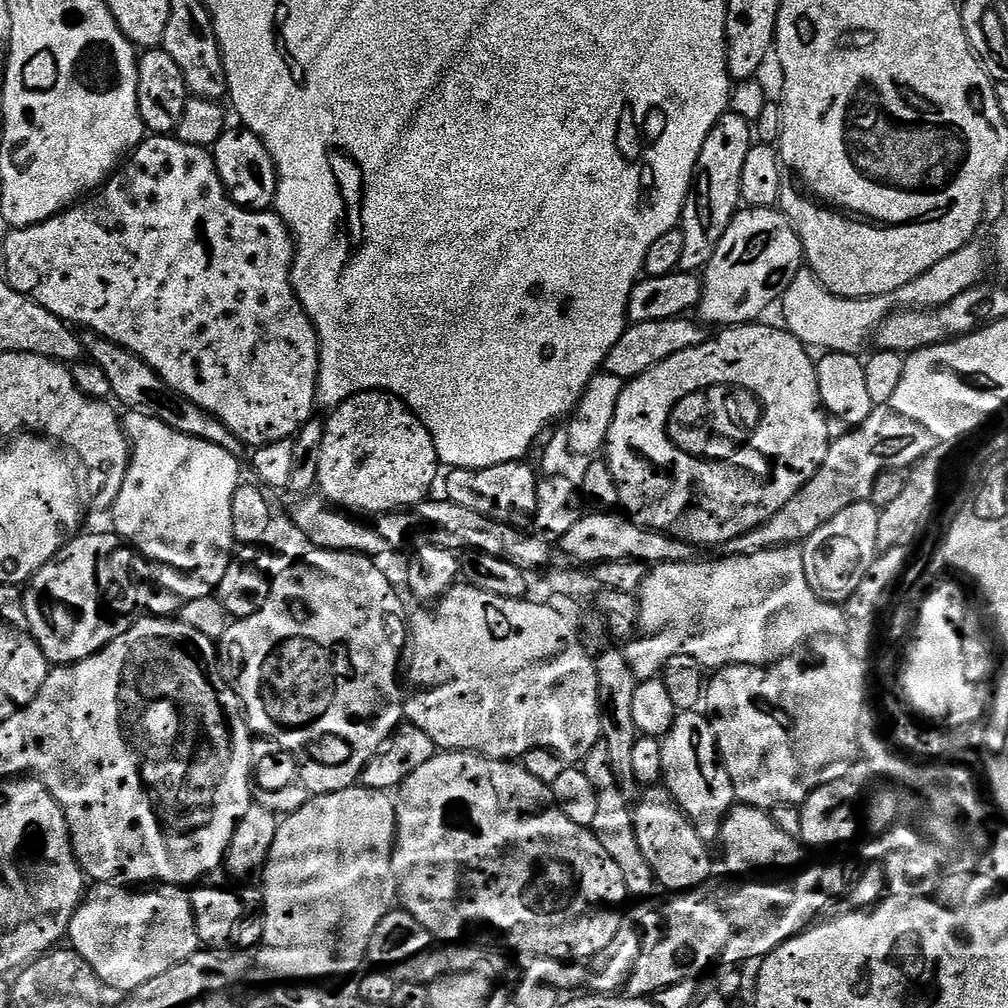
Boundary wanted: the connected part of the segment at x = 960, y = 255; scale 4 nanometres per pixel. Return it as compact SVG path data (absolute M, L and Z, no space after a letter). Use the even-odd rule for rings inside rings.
M979 243L968 244L962 250L954 250L950 258L942 258L938 266L930 266L926 274L918 274L914 282L906 282L897 292L886 296L870 296L859 300L850 300L847 296L835 296L829 288L810 270L802 270L790 282L782 297L784 304L783 327L793 332L802 343L824 352L863 353L864 343L873 339L880 325L900 310L927 310L941 308L949 304L958 294L976 287L981 279L980 271L984 268L984 252ZM813 344L813 345L812 345Z

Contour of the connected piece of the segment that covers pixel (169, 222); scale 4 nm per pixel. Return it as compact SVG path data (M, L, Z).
M152 134L145 138L136 151L131 153L127 163L88 199L41 224L11 229L7 233L9 236L3 237L3 271L6 273L8 285L23 296L38 302L43 308L50 310L50 314L69 325L81 324L88 328L84 330L89 333L129 348L134 355L146 361L171 388L218 417L239 438L241 444L258 449L270 442L292 440L306 421L313 419L312 407L317 407L318 404L320 339L316 336L316 327L305 314L300 299L292 288L292 259L296 257L296 245L292 232L281 216L277 216L272 210L254 212L239 208L228 197L220 171L216 169L215 155L208 148L187 144L172 134Z

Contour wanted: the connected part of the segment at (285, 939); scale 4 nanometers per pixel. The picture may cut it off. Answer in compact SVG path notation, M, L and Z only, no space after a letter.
M353 786L346 790L338 790L337 792L331 792L325 796L312 796L306 801L304 805L297 810L297 812L290 813L289 816L283 817L280 820L280 829L278 834L274 838L274 846L270 850L270 858L268 859L268 865L264 867L264 878L262 881L262 891L264 894L264 933L260 939L260 945L258 951L255 953L256 960L260 963L260 968L268 976L273 976L276 982L328 982L331 976L348 976L351 972L356 972L360 968L360 963L365 963L368 955L368 947L370 946L370 934L374 934L374 926L378 926L378 922L382 922L382 918L388 912L393 911L394 901L397 899L398 893L396 891L396 876L392 872L392 848L396 844L396 805L393 797L389 795L387 791L379 792L373 788L366 788L363 786Z

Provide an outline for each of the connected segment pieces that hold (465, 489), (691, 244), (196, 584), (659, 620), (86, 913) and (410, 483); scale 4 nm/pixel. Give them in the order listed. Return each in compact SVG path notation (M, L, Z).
M515 460L514 462L506 462L498 466L490 466L489 468L453 468L447 473L446 479L443 481L447 499L452 500L458 506L470 506L470 510L478 510L482 514L492 517L493 520L506 520L509 522L524 522L527 518L536 515L536 485L538 483L538 475L534 469L524 460Z
M735 110L725 112L722 118L710 130L706 138L706 146L702 146L702 154L696 163L696 174L692 188L684 203L678 225L684 241L682 262L679 271L699 273L714 258L714 250L718 250L718 242L722 242L722 234L730 226L730 222L740 211L740 183L742 182L742 166L746 166L746 154L750 154L754 143L754 128L744 116Z
M132 410L127 415L123 417L122 423L125 432L128 433L128 439L132 446L132 461L128 463L126 482L122 482L122 490L118 490L118 498L110 510L110 517L112 516L113 524L111 524L111 527L114 529L116 535L120 537L121 541L128 543L129 540L133 544L129 545L143 559L151 562L153 565L161 564L161 568L156 572L156 580L168 592L160 592L153 600L150 600L150 612L153 616L168 618L173 614L179 613L183 601L193 600L194 598L206 598L207 596L213 595L219 589L220 583L222 582L222 574L226 574L226 570L230 566L234 549L237 547L236 535L234 534L232 503L234 502L234 490L242 482L242 476L240 476L241 461L233 456L232 453L226 451L222 446L218 446L214 442L206 442L205 440L199 440L193 436L182 434L178 430L166 426L158 418L154 418L151 414L143 410Z
M803 547L767 548L745 556L721 555L719 559L679 560L657 564L649 571L638 593L638 632L641 636L630 641L626 647L628 664L637 681L659 677L664 664L670 662L670 658L678 658L678 654L698 658L698 662L708 670L728 668L732 664L775 664L813 636L835 633L836 627L846 620L843 607L826 604L814 594L806 578Z
M93 883L70 922L67 939L75 952L94 966L94 974L98 974L105 989L117 988L120 994L158 978L158 974L178 966L201 947L192 897L175 884L133 890L118 884Z
M359 392L336 405L329 416L332 417L327 417L324 426L316 479L319 495L329 504L352 514L369 512L369 517L375 518L386 512L410 509L433 495L432 487L436 479L438 484L442 471L434 438L424 423L397 396L391 396L388 392Z

